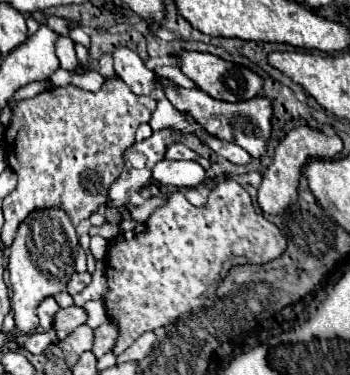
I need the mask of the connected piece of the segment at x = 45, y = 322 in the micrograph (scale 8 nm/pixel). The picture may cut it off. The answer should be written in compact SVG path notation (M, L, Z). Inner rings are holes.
M47 297L43 299L43 303L37 307L37 317L39 317L39 325L43 329L51 329L51 321L53 321L53 315L59 311L59 305L55 303L53 297Z

